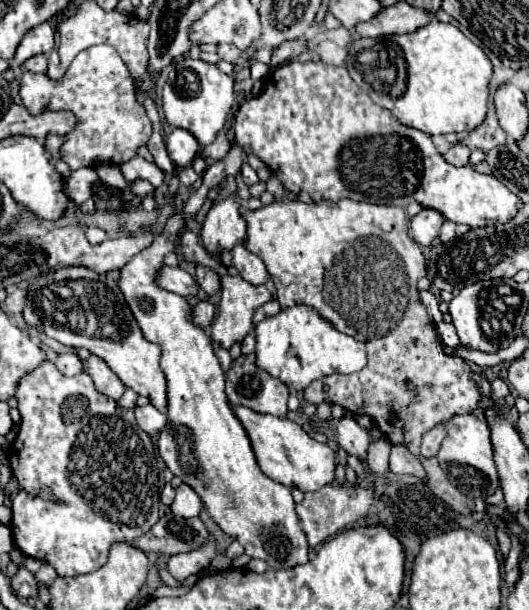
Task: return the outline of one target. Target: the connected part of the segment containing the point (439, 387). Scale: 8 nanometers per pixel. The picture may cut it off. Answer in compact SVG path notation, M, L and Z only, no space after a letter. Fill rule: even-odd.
M341 199L339 203L321 201L311 205L301 201L283 201L265 205L257 211L247 211L243 217L247 221L245 247L263 259L275 283L279 305L293 307L293 303L305 303L307 307L313 307L317 315L329 319L329 323L333 323L337 331L361 339L367 347L369 363L363 371L333 374L317 379L305 389L303 397L313 405L333 403L341 405L353 415L369 415L391 445L407 447L409 453L421 461L427 473L423 483L425 487L429 487L429 491L433 491L433 495L449 503L453 511L461 515L471 515L473 509L469 507L467 497L449 483L447 475L437 463L437 457L425 459L419 453L421 435L427 429L449 419L449 415L473 413L479 407L483 395L479 385L473 381L469 363L443 351L443 343L441 337L437 337L433 317L419 301L417 281L419 277L425 277L425 257L419 245L407 235L409 221L405 219L405 211L401 207L369 205L351 199Z

